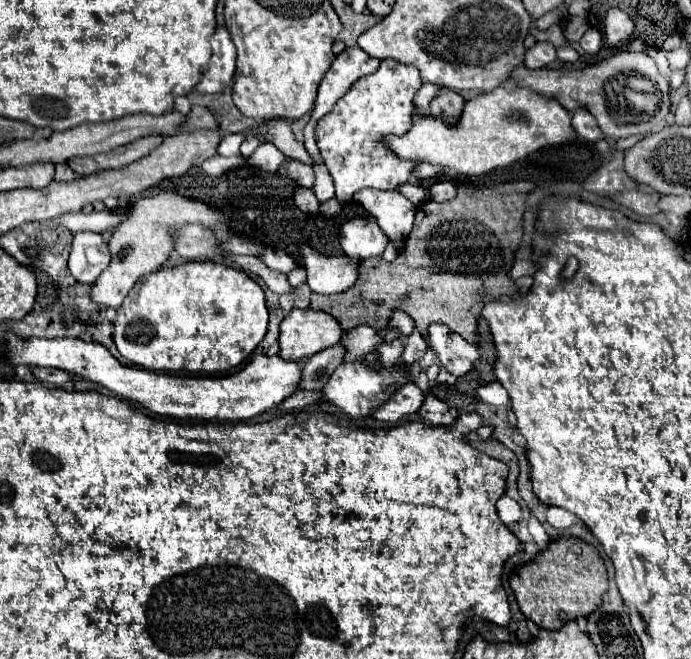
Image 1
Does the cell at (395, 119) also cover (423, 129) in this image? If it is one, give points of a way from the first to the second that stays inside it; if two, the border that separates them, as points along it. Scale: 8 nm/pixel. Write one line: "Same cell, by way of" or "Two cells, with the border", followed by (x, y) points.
Two cells, with the border (418, 112), (414, 116), (412, 129), (407, 134), (401, 136), (391, 135), (384, 140), (401, 159), (413, 160), (418, 164)

